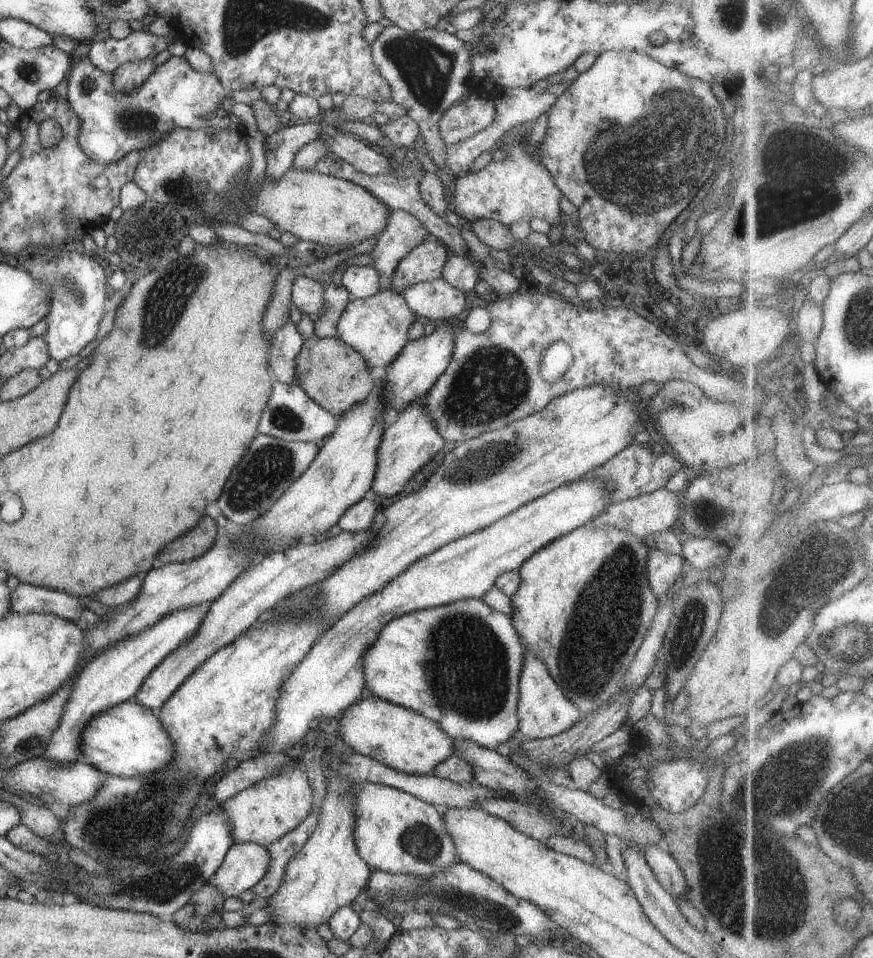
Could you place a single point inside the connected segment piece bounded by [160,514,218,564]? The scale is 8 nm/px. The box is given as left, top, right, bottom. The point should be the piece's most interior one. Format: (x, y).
(197, 541)

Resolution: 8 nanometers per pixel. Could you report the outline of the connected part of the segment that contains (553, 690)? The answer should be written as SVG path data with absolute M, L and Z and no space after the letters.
M530 650L524 651L524 666L520 674L519 701L517 715L519 720L519 731L527 739L547 739L558 736L566 730L576 726L582 718L582 713L572 704L556 682L550 676L546 664Z

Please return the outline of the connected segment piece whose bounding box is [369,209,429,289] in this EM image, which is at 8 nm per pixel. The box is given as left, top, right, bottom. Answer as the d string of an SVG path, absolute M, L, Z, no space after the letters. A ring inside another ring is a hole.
M394 210L390 214L388 226L378 235L374 248L370 250L372 266L380 274L382 289L391 288L392 274L407 252L428 238L429 232L414 214L407 210Z

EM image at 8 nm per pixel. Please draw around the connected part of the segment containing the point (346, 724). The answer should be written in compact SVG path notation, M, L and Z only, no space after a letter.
M367 694L346 708L339 720L338 733L353 752L406 774L432 775L438 764L454 754L454 739L439 724L414 710Z

